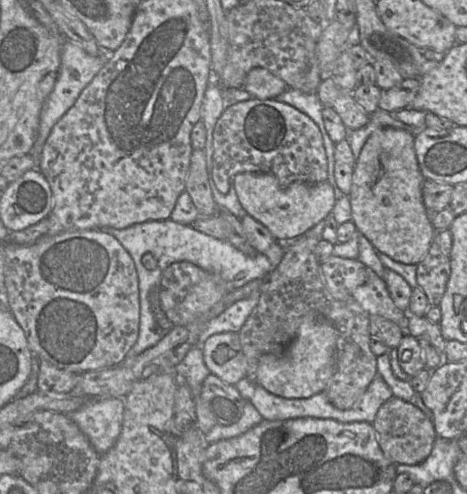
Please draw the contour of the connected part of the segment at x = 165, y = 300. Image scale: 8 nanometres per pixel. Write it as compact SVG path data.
M180 261L168 266L162 273L160 303L163 311L176 326L184 326L200 319L229 291L216 274L189 262Z

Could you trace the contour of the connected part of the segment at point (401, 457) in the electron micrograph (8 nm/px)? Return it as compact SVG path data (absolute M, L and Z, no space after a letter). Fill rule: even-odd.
M392 396L378 410L372 425L385 457L395 464L416 465L431 453L437 433L431 419L418 407Z

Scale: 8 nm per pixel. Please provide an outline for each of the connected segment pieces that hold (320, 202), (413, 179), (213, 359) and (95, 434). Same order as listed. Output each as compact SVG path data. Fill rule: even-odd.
M243 172L233 177L235 191L244 210L268 228L277 239L291 239L304 234L332 212L336 198L328 181L309 184L295 181L281 187L270 173Z
M378 128L368 137L355 163L348 194L352 222L378 252L403 264L417 265L437 233L424 205L424 176L419 168L412 131Z
M238 333L211 335L201 346L203 360L211 374L227 384L236 385L247 376L247 360Z
M88 398L78 410L64 413L86 435L99 455L116 443L122 428L124 402L118 398Z

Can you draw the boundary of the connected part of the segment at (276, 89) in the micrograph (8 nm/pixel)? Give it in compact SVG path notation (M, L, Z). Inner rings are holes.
M255 67L249 71L243 89L258 99L275 99L288 89L286 83L269 70Z

